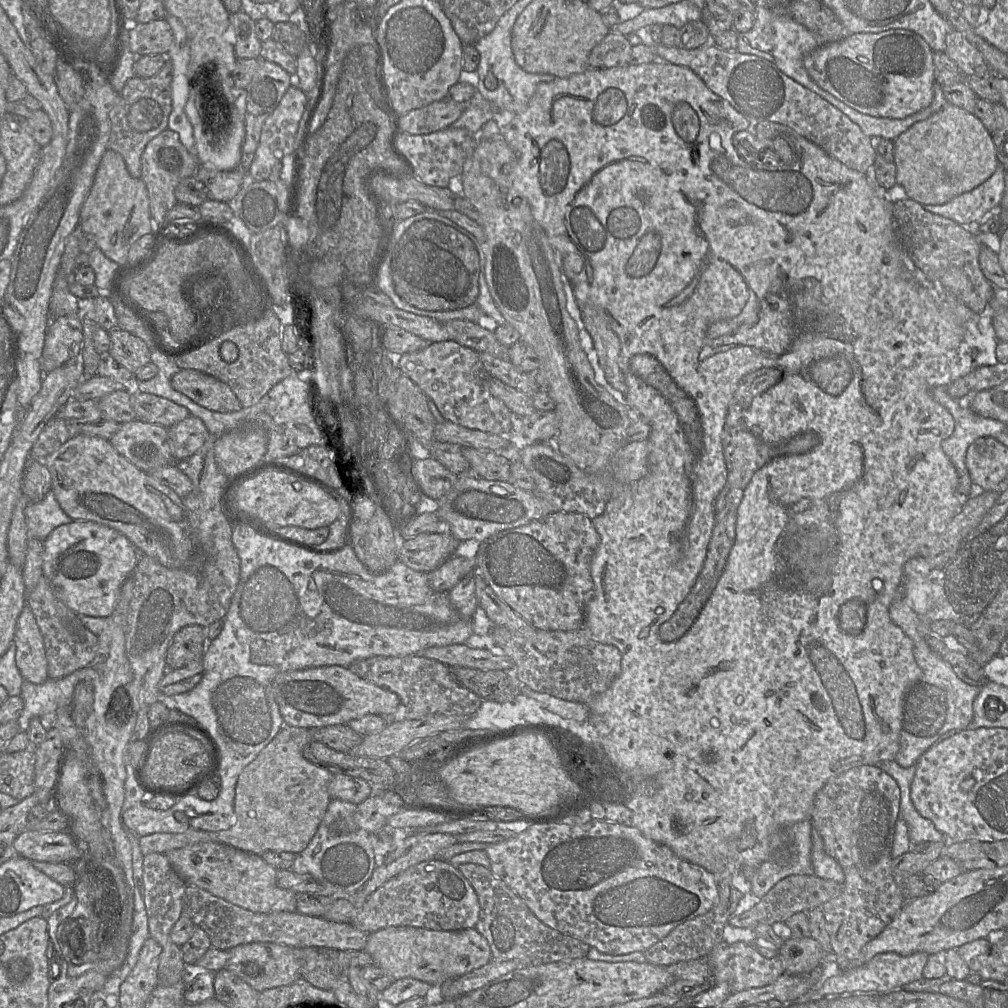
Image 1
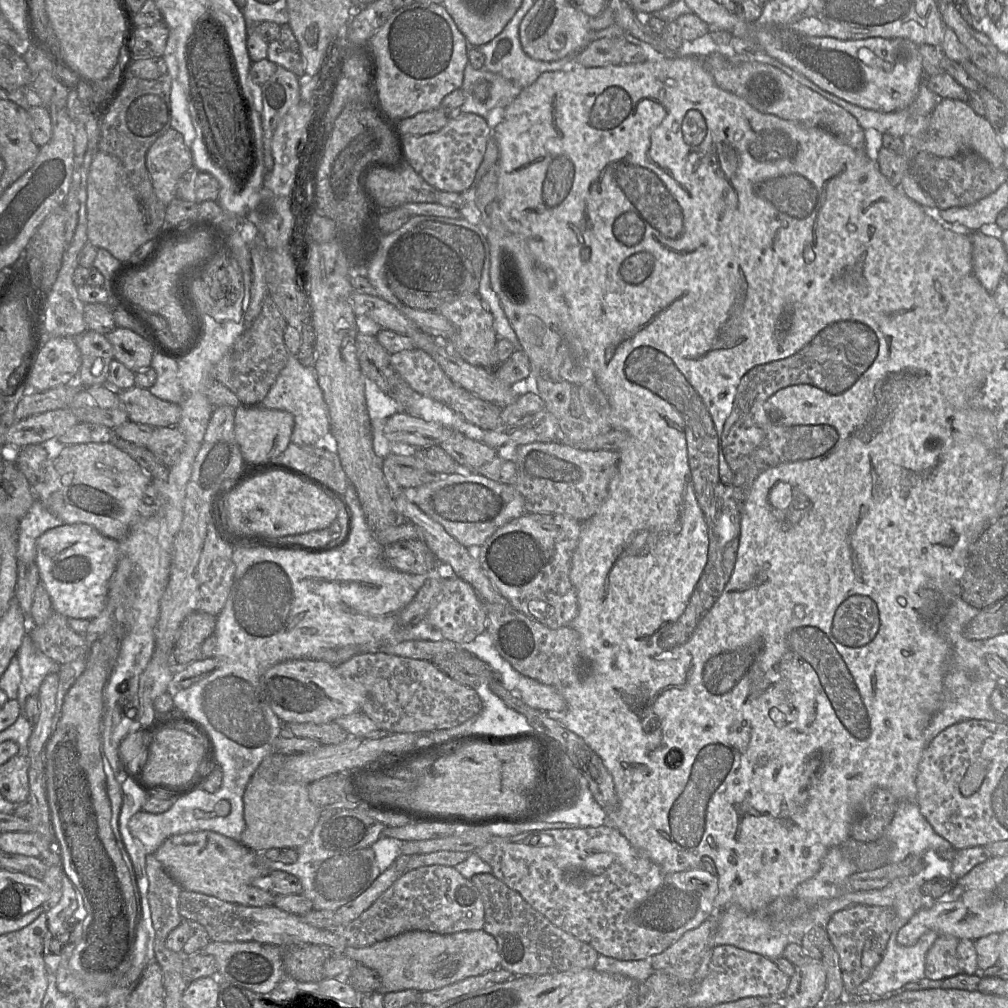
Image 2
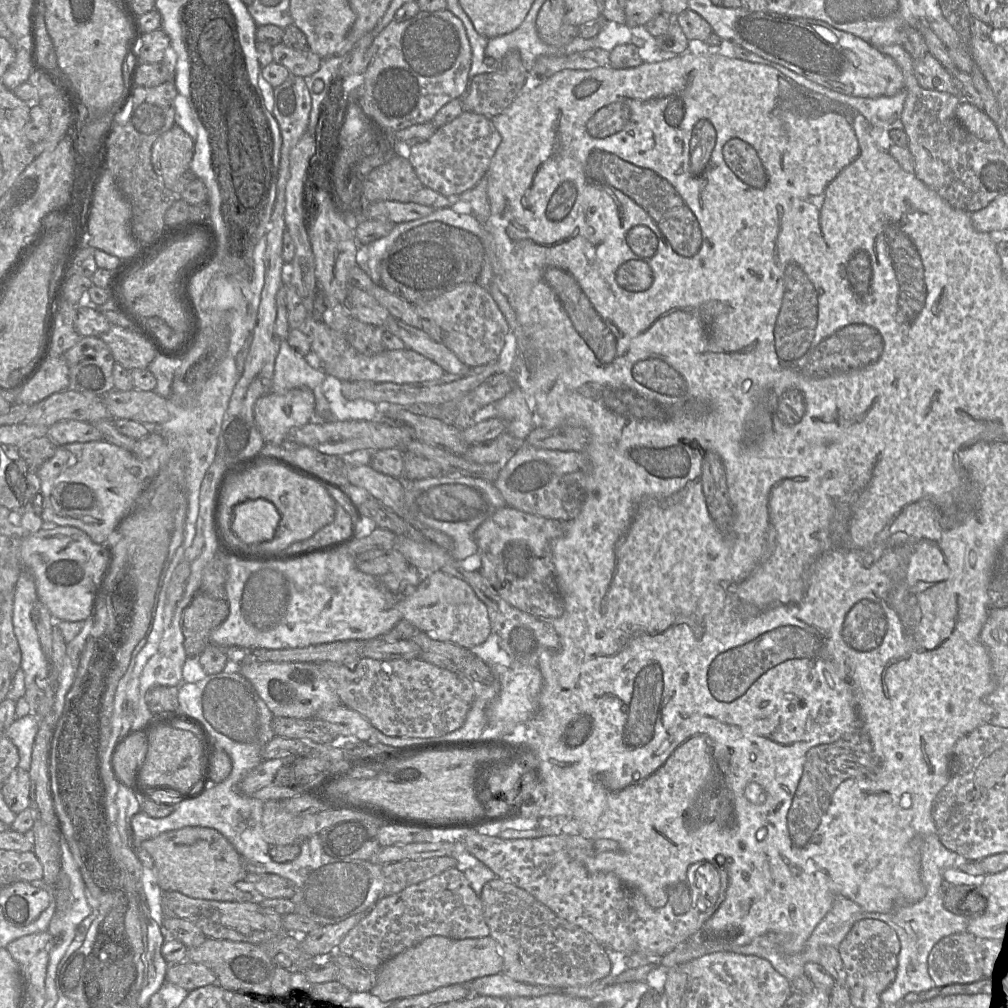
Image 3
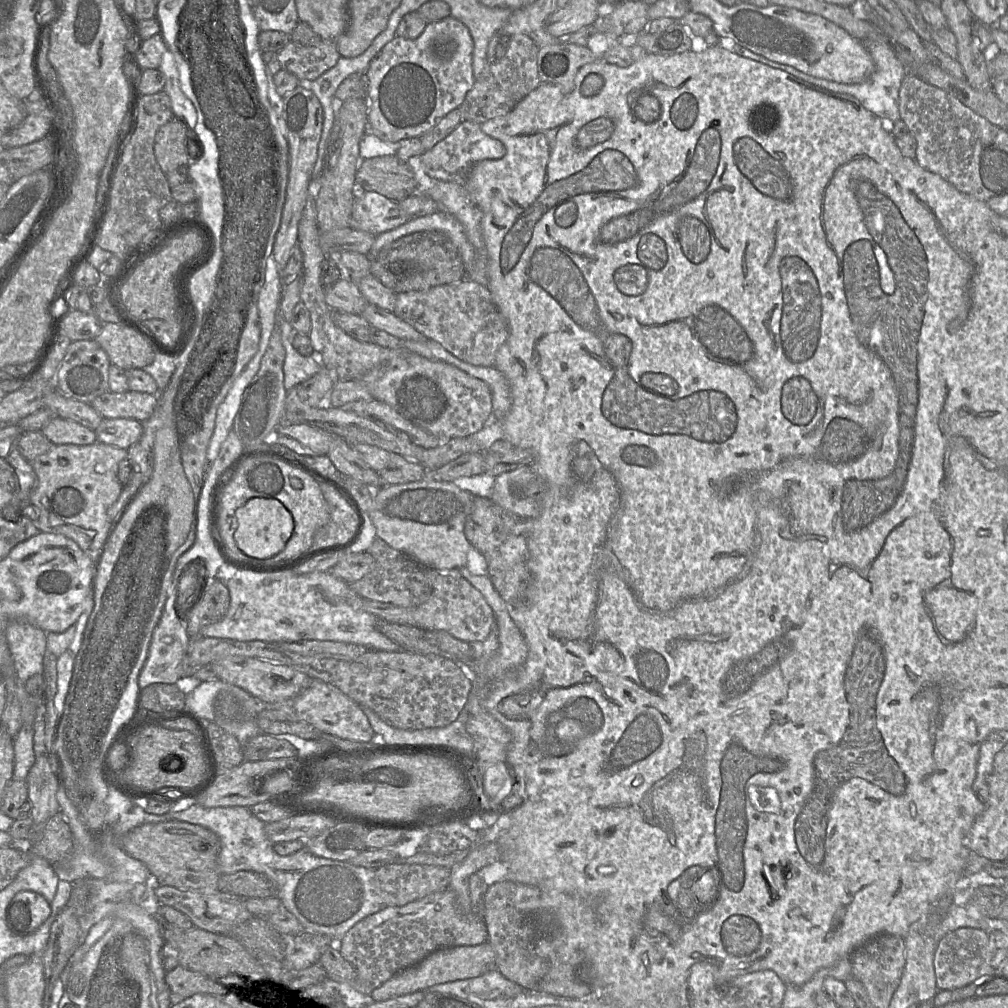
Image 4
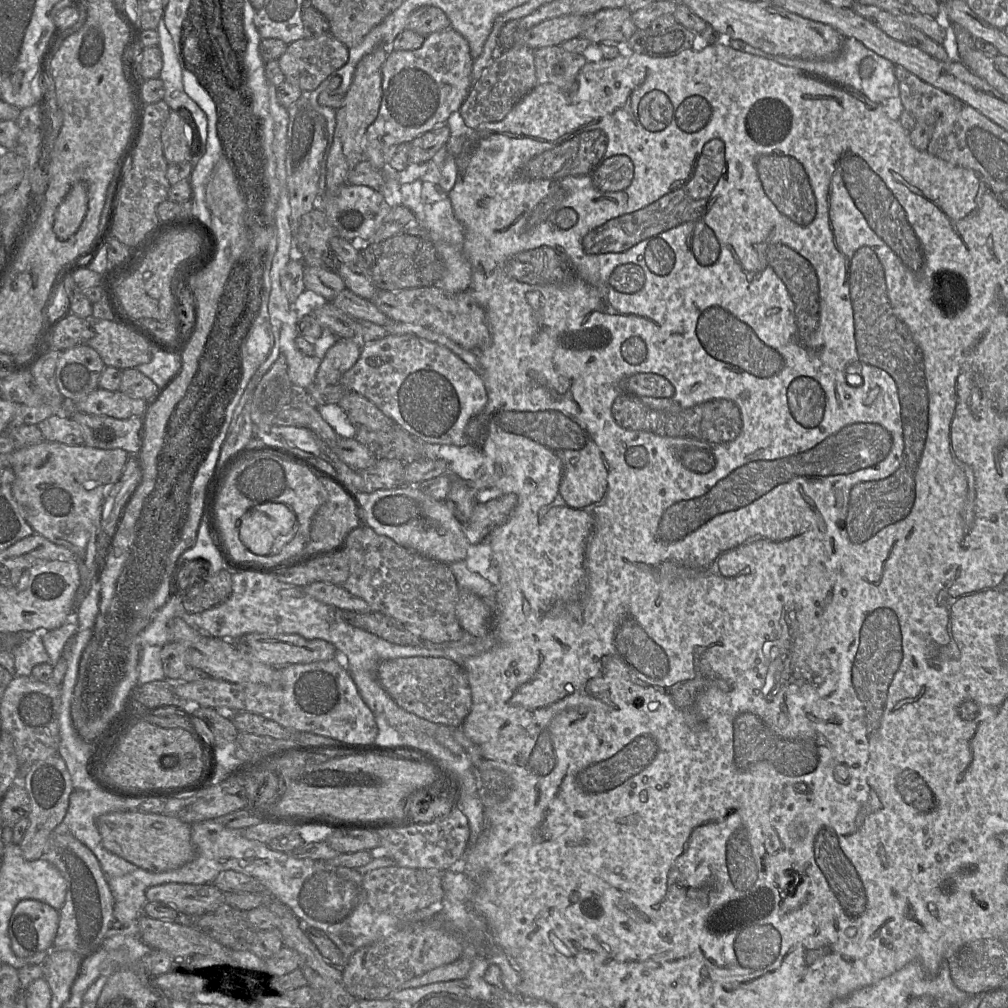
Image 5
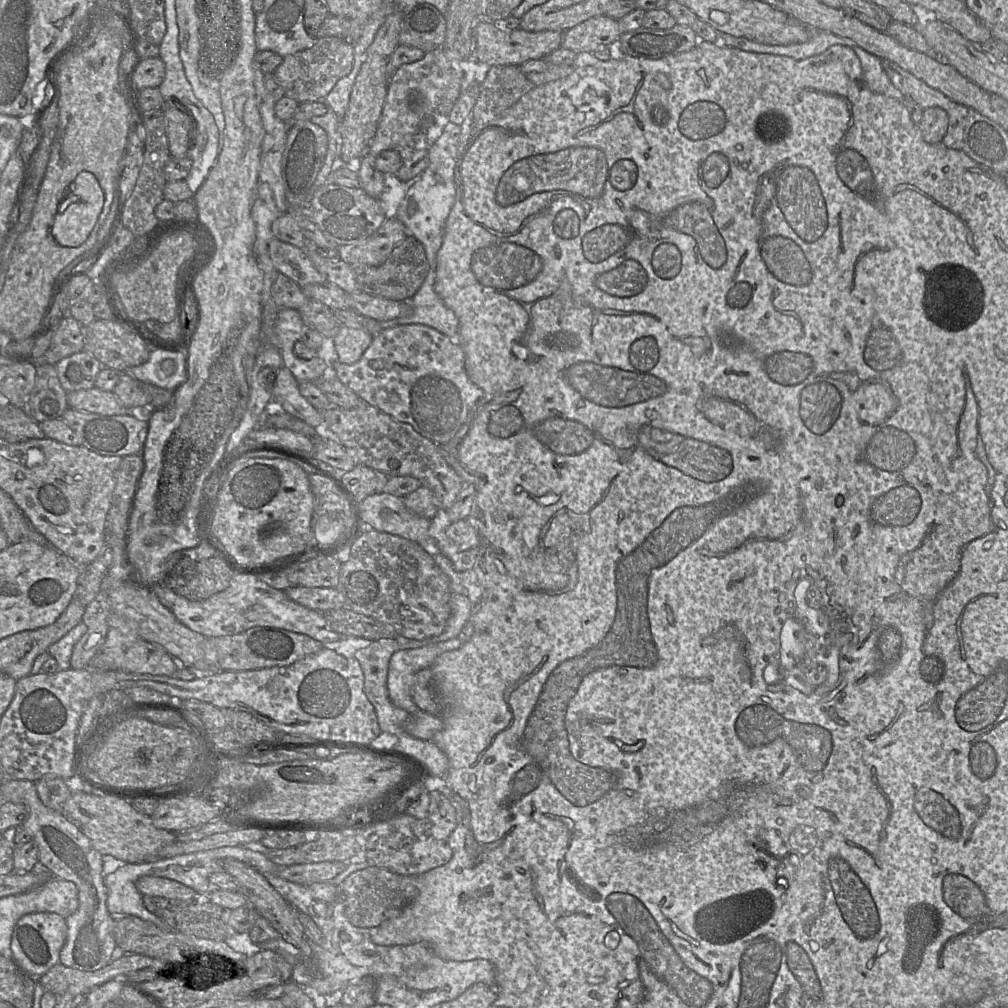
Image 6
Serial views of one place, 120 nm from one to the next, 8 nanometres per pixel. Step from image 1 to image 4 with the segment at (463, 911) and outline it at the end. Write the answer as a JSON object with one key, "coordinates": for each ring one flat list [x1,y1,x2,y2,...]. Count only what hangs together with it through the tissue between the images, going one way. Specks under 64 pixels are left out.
{"coordinates":[[452,889,431,893,405,906,387,906,359,921,339,944,342,956,356,970,352,987,365,995,400,971,414,966,438,949,475,946,488,940,488,930,481,912,465,913]]}

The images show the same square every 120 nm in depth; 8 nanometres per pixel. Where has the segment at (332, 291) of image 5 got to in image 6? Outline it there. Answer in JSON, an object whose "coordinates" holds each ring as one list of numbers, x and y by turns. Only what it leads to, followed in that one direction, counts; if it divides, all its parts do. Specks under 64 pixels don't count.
{"coordinates":[[274,237,269,242,268,251,277,272,294,280,301,288,326,281,301,248]]}

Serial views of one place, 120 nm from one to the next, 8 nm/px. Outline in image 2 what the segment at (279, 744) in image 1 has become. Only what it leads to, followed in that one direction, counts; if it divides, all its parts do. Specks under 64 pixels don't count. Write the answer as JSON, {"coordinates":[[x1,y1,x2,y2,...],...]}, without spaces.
{"coordinates":[[272,753,259,765,244,792,245,828,240,843,257,853,271,848,299,848,307,842,322,814,311,801,308,785,274,781]]}

